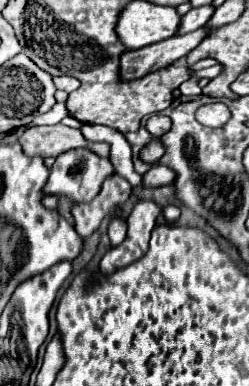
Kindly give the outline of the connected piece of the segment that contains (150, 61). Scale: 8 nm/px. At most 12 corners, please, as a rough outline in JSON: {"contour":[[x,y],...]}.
{"contour":[[206,29],[122,53],[120,81],[186,57]]}

